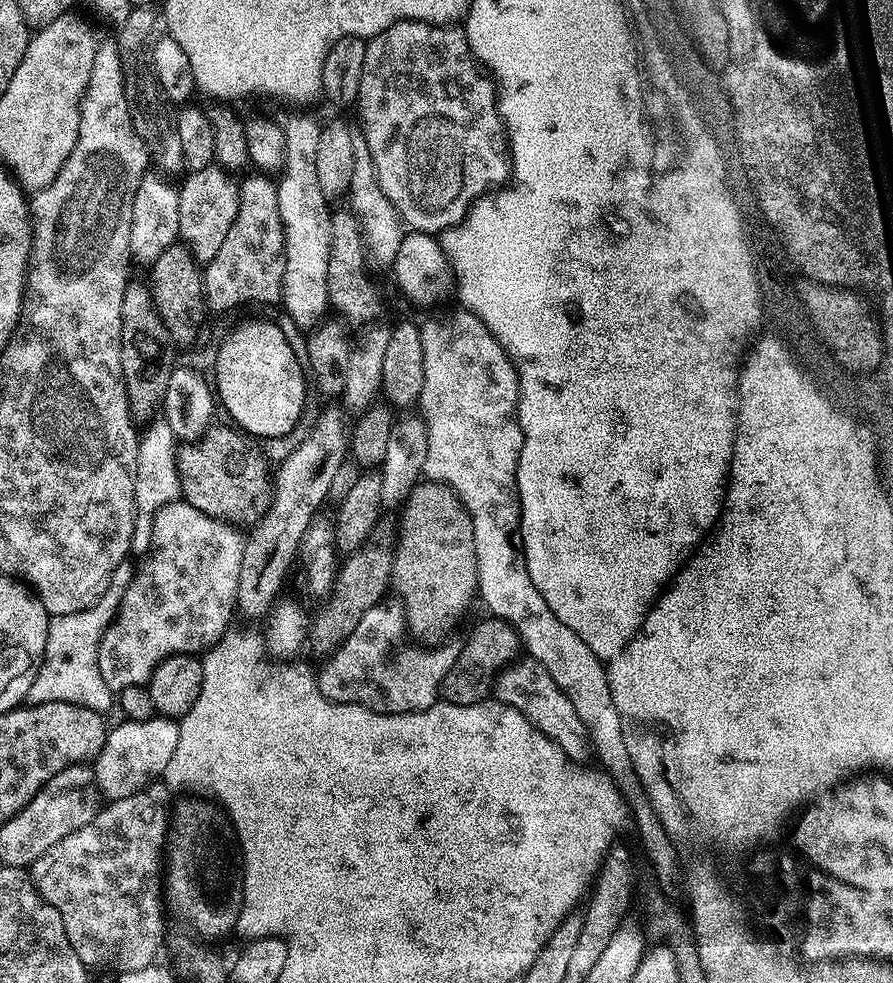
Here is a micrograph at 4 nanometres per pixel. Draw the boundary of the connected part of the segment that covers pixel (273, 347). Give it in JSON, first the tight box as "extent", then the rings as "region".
{"extent":[214,320,306,438],"region":[[[248,320],[245,324],[240,324],[224,341],[220,344],[220,349],[216,352],[216,380],[214,379],[214,392],[218,397],[219,407],[225,408],[228,411],[228,416],[233,425],[239,426],[249,437],[257,438],[267,438],[270,436],[281,436],[287,432],[293,431],[297,426],[296,423],[300,420],[300,415],[304,412],[304,380],[306,384],[306,368],[300,360],[296,357],[296,352],[294,349],[288,345],[288,336],[279,328],[276,324],[271,324],[268,320]]]}

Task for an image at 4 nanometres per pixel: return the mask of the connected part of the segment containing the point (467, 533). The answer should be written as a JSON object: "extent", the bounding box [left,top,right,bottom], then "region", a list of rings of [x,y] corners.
{"extent":[391,479,479,646],"region":[[[425,479],[414,486],[411,494],[404,499],[399,509],[400,537],[396,540],[392,558],[391,591],[396,591],[395,599],[404,609],[406,632],[417,645],[440,646],[456,628],[456,623],[468,612],[472,599],[478,596],[479,572],[475,560],[474,530],[471,518],[463,503],[452,489],[444,484]]]}

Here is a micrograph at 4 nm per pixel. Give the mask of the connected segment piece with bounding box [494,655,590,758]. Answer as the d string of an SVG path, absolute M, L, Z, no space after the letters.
M532 656L516 658L500 669L494 685L495 699L511 708L523 712L537 729L551 737L570 758L580 758L584 751L589 751L590 741L581 718L575 713L570 698L559 688L558 683L550 676L542 662Z

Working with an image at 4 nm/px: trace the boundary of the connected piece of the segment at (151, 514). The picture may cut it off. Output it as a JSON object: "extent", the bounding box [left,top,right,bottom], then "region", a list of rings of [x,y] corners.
{"extent":[132,418,181,553],"region":[[[157,418],[147,425],[140,436],[138,446],[138,466],[134,474],[134,506],[136,521],[132,535],[132,552],[147,553],[152,544],[152,520],[156,517],[159,505],[170,504],[173,500],[181,499],[180,475],[176,469],[176,453],[178,437],[172,432],[171,426],[164,418]]]}

